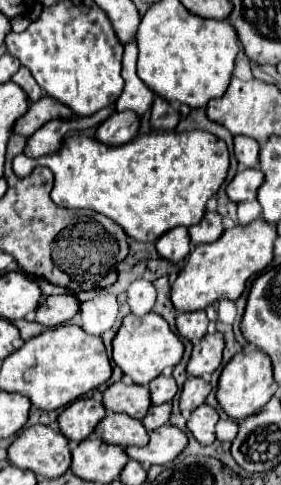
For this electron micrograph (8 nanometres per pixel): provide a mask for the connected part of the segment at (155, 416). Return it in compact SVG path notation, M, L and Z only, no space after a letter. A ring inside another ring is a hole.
M166 402L166 404L160 404L160 406L152 406L150 412L146 414L146 418L142 420L142 424L146 426L146 430L156 430L160 426L164 426L168 420L170 420L170 414L172 414L172 404Z

